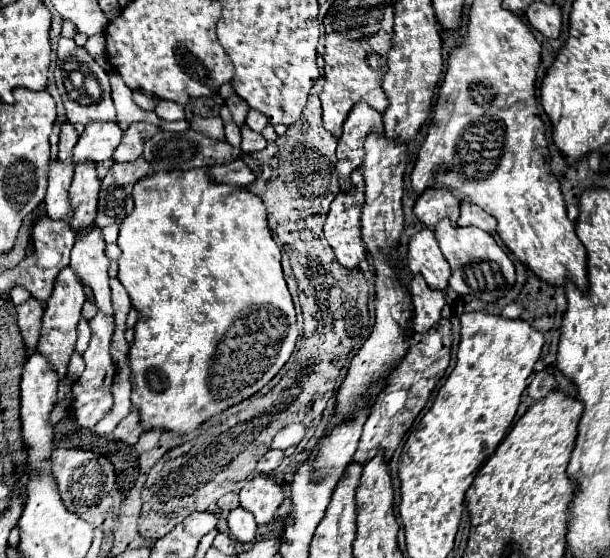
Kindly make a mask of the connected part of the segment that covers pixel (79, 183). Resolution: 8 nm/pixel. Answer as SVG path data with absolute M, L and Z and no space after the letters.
M83 161L83 165L77 165L69 189L69 199L75 211L71 227L75 231L93 225L97 213L99 189L101 189L101 179L97 177L97 165L91 165L91 161Z

